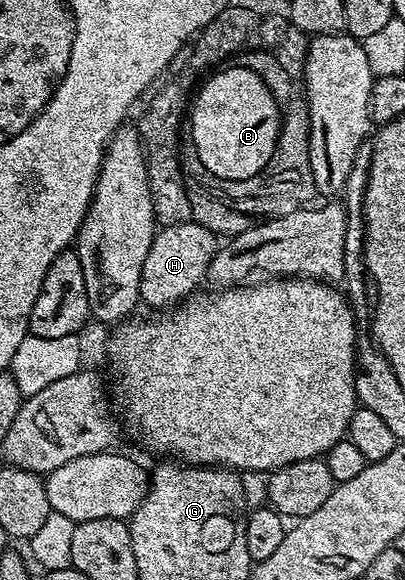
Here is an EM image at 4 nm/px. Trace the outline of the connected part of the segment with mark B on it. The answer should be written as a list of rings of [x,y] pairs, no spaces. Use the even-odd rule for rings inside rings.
[[[242,67],[221,69],[221,73],[213,72],[209,81],[199,86],[191,102],[196,108],[196,146],[204,156],[204,167],[218,179],[250,179],[266,167],[275,150],[282,105],[254,71]]]

